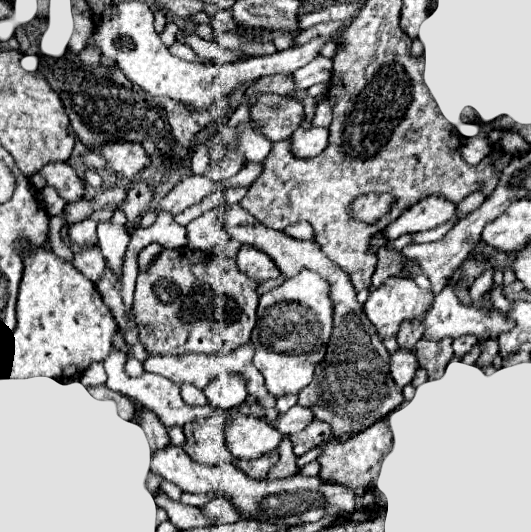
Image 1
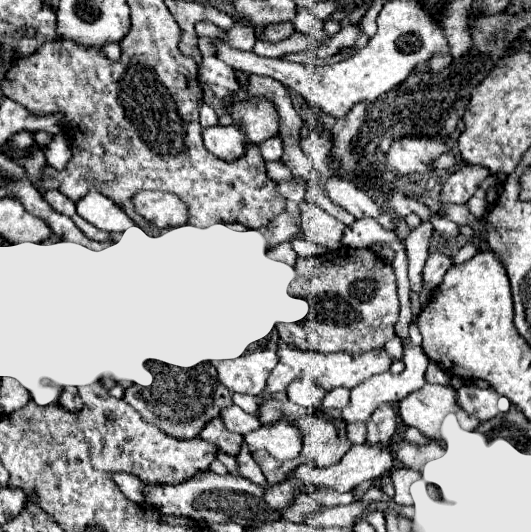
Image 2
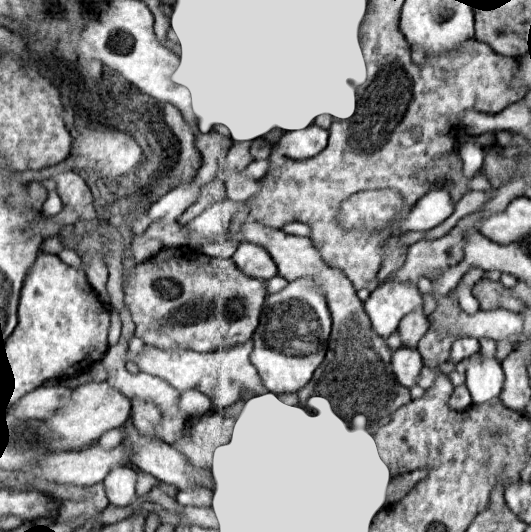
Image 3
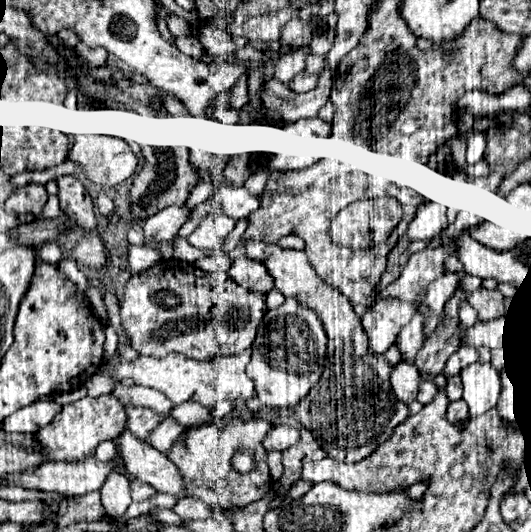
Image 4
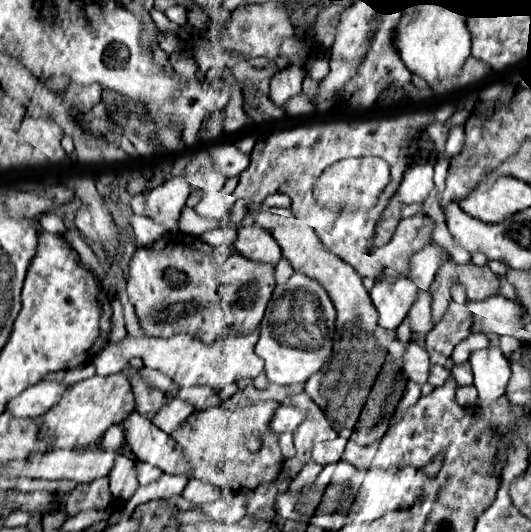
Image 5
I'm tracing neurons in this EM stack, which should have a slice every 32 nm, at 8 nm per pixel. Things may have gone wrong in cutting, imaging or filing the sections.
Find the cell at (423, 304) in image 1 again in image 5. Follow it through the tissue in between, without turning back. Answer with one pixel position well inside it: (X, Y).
(393, 299)

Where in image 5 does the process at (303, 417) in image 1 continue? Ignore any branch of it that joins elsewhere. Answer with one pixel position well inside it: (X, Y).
(285, 418)

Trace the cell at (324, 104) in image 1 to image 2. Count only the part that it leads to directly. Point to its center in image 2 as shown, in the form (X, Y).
(208, 118)

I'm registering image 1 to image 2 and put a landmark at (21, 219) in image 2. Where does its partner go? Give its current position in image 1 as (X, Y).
(509, 219)

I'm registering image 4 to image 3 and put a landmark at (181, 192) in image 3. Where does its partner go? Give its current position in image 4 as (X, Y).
(177, 208)

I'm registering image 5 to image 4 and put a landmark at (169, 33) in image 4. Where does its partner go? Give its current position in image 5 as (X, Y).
(162, 52)

